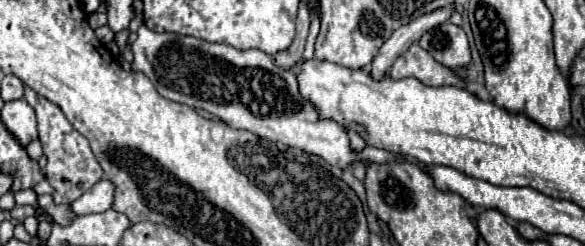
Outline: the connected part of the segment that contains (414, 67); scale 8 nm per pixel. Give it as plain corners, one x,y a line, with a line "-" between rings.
414,43
404,55
400,55
394,65
388,71
388,77
392,79
404,79
404,77
416,77
424,85
440,87
440,85
462,85
464,79
460,79
452,69
440,65
428,51
424,51
418,43

